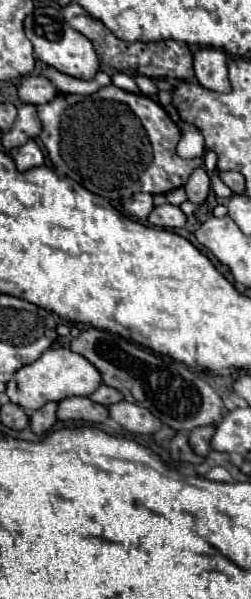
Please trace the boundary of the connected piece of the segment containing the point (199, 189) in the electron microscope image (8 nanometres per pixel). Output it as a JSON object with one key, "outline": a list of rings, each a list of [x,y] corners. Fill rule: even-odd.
{"outline":[[[202,167],[196,169],[196,171],[190,175],[190,179],[188,179],[188,183],[184,185],[184,189],[186,189],[186,195],[188,195],[188,201],[190,201],[190,203],[202,205],[202,203],[206,201],[206,197],[208,197],[208,191],[210,191],[210,179],[208,179],[206,171],[204,171]]]}

